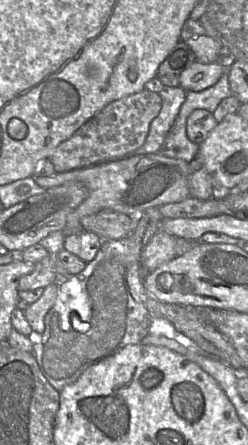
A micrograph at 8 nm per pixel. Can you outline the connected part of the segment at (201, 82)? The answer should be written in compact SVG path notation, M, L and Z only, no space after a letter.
M196 61L181 72L179 83L187 92L199 92L216 84L226 72L228 72L228 68L217 62L204 64Z

